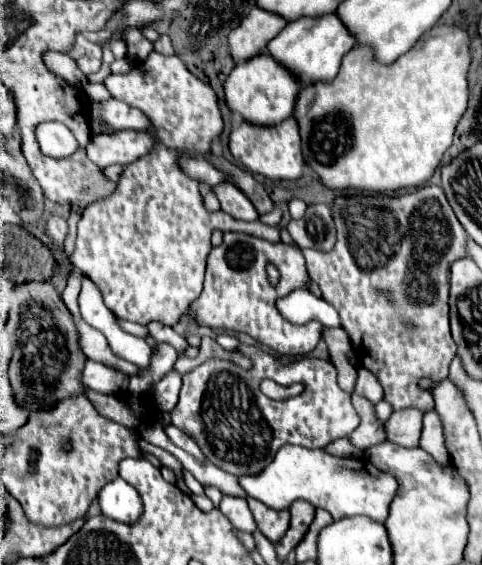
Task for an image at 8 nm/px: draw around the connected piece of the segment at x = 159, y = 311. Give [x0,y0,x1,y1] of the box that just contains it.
[69,142,279,328]

